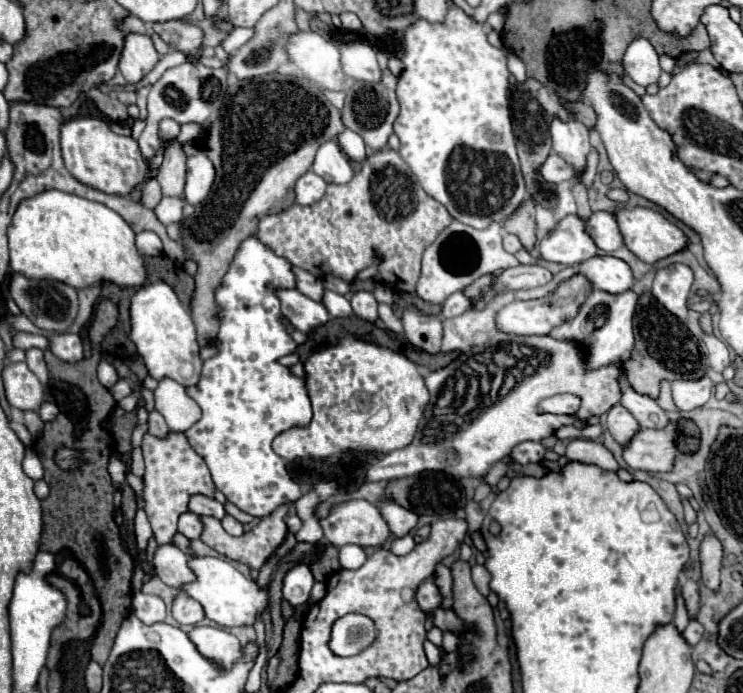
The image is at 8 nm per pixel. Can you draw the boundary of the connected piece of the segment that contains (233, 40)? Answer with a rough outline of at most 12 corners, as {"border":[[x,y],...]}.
{"border":[[234,28],[226,40],[226,52],[234,52],[252,36],[252,30]]}

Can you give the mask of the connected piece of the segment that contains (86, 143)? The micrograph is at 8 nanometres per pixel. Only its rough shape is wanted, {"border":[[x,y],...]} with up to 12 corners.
{"border":[[100,118],[62,124],[66,170],[128,196],[146,178],[138,142]]}

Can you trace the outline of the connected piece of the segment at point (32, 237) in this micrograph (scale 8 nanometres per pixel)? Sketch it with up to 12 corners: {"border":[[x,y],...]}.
{"border":[[68,192],[22,200],[10,270],[142,286],[136,234]]}

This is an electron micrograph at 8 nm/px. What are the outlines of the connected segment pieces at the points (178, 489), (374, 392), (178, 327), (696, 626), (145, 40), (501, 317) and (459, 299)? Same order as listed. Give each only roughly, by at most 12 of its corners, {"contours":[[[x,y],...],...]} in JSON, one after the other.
{"contours":[[[182,432],[144,434],[144,510],[172,544],[194,494],[214,498]],[[356,338],[314,352],[314,414],[274,438],[286,460],[412,442],[420,368]],[[168,284],[132,298],[130,338],[152,378],[200,380],[194,322]],[[696,620],[686,626],[682,636],[690,646],[702,640],[704,628]],[[126,34],[120,72],[136,84],[160,60],[148,34]],[[576,272],[536,300],[496,316],[502,332],[548,334],[578,314],[592,292]],[[454,292],[442,302],[440,318],[470,310],[468,298]]]}

